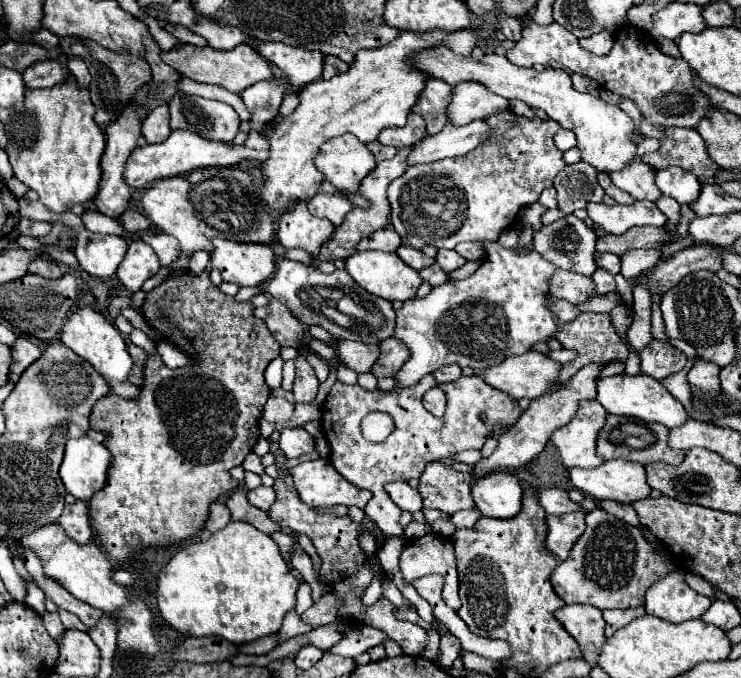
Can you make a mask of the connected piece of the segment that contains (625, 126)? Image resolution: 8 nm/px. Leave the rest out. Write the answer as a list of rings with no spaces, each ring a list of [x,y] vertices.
[[[446,47],[438,49],[426,49],[420,51],[418,57],[412,59],[414,67],[418,67],[424,73],[430,73],[430,77],[446,81],[450,87],[456,87],[460,81],[478,81],[486,85],[490,91],[506,97],[506,99],[520,99],[530,107],[538,107],[548,113],[550,119],[554,119],[562,129],[570,129],[578,139],[578,151],[582,161],[590,163],[602,173],[612,173],[624,169],[630,161],[634,161],[636,145],[630,141],[630,133],[634,131],[632,119],[616,105],[604,103],[602,99],[596,99],[588,93],[578,93],[572,87],[570,75],[562,69],[526,69],[510,63],[504,55],[484,55],[482,61],[474,61],[472,57],[454,55]]]

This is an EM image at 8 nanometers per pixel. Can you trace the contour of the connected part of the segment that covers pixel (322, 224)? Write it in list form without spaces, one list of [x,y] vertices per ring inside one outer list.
[[[298,203],[296,209],[292,213],[286,213],[280,217],[278,223],[278,241],[286,247],[286,249],[304,249],[312,255],[318,255],[322,245],[328,243],[332,239],[334,233],[334,225],[330,221],[318,219],[314,217],[306,203]]]

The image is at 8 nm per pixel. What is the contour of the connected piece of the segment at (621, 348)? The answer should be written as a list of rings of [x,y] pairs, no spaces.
[[[580,313],[574,321],[562,325],[562,329],[558,331],[558,337],[556,339],[562,343],[564,349],[578,351],[578,357],[572,363],[562,365],[560,377],[558,377],[558,383],[560,385],[564,385],[584,365],[590,365],[590,363],[606,365],[606,363],[612,363],[614,359],[626,361],[626,357],[628,357],[628,347],[626,347],[626,343],[622,339],[618,339],[616,329],[614,329],[608,313]]]

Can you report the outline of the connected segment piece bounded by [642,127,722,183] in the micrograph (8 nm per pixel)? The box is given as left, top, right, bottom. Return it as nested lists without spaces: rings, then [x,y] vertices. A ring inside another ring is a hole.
[[[664,129],[666,139],[656,153],[642,155],[642,161],[654,169],[666,167],[682,167],[694,173],[700,183],[716,183],[716,173],[722,171],[718,163],[714,163],[706,151],[704,139],[696,129]]]

